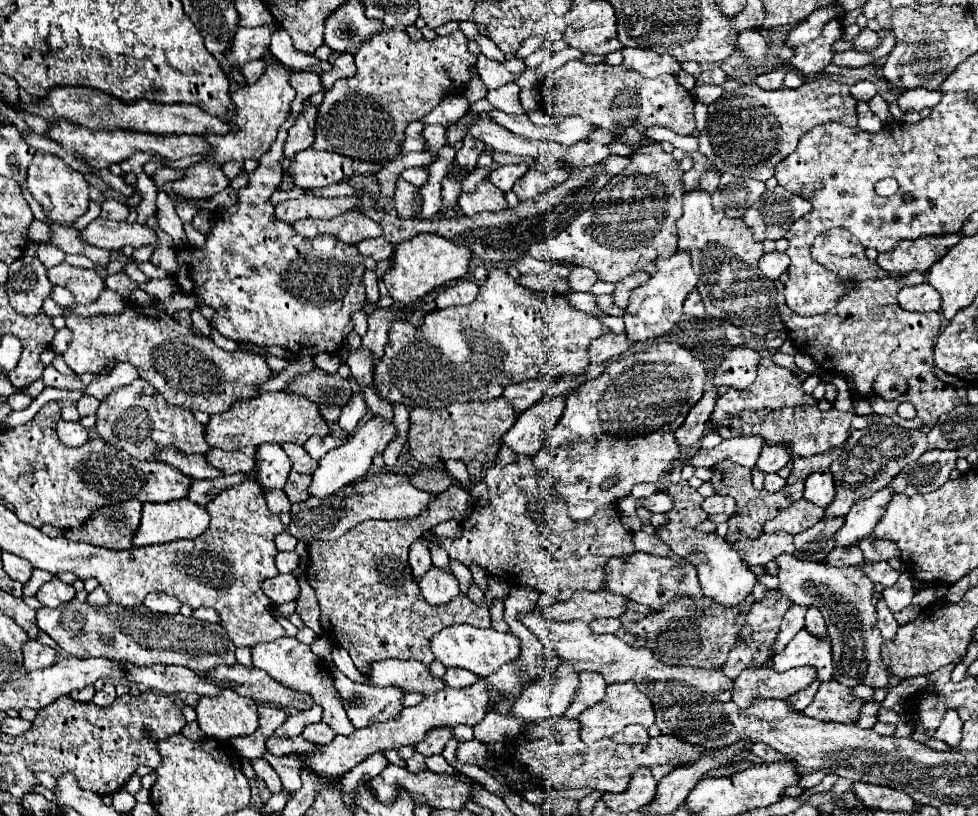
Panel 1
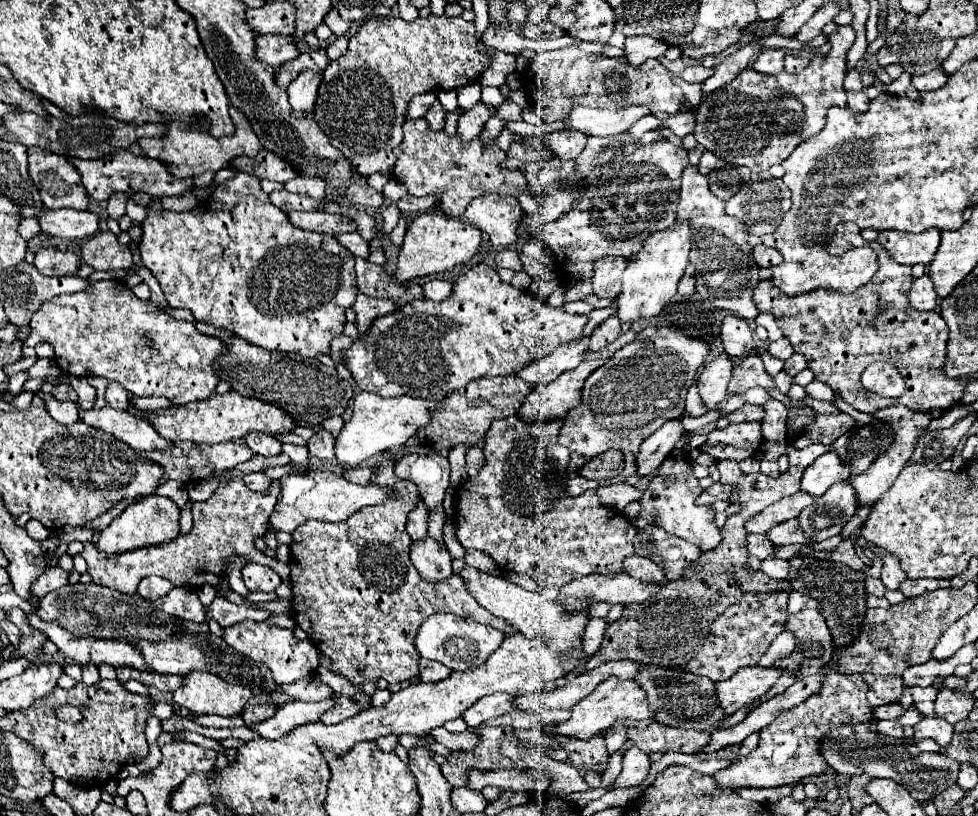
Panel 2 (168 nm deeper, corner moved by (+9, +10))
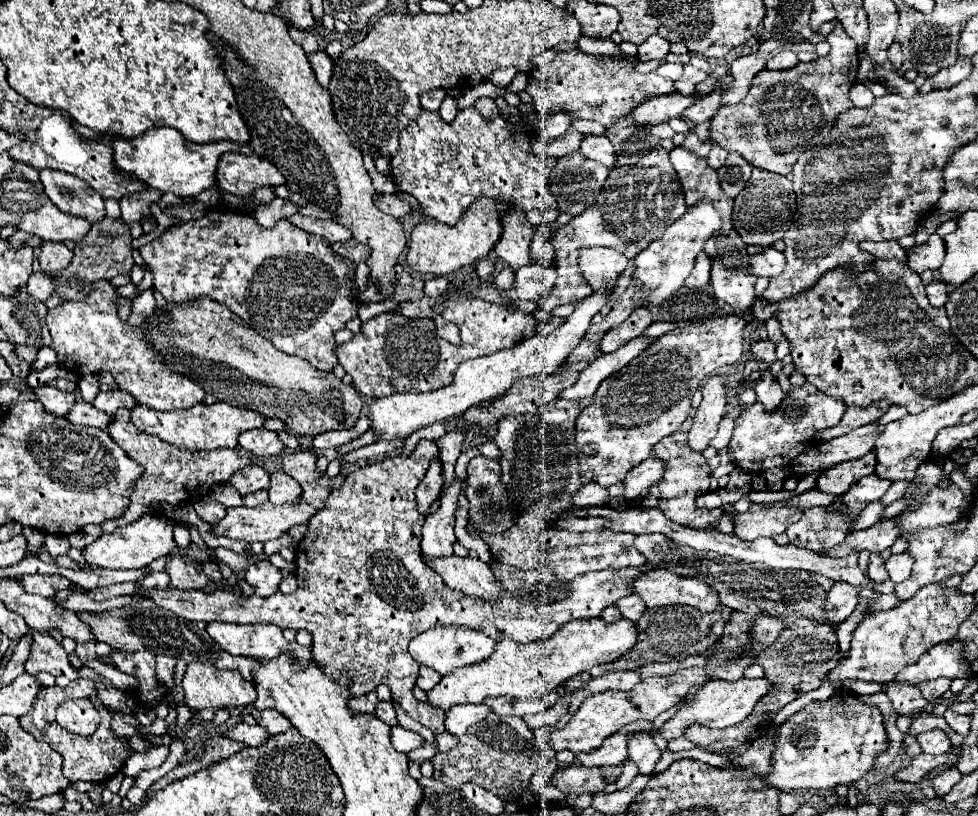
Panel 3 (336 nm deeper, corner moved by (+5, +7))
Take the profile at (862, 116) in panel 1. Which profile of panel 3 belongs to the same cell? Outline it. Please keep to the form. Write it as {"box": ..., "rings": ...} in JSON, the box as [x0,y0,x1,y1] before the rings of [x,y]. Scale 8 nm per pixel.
{"box":[849,82,875,108],"rings":[[[855,82],[855,84],[851,86],[849,96],[851,96],[851,100],[853,100],[853,104],[855,104],[857,108],[869,108],[869,106],[873,104],[873,100],[875,100],[873,92],[871,92],[869,86],[865,86],[863,82]]]}

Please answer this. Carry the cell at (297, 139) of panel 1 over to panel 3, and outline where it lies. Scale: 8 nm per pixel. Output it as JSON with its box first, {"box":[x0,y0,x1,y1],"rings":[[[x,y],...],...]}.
{"box":[309,50,333,86],"rings":[[[319,50],[319,52],[309,54],[309,62],[313,66],[313,72],[315,72],[319,84],[327,86],[329,78],[331,78],[331,70],[333,70],[333,60],[329,56],[325,56],[323,50]]]}

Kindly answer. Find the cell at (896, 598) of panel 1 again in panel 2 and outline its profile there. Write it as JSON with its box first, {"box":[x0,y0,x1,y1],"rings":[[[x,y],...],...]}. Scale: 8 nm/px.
{"box":[881,553,905,589],"rings":[[[885,553],[881,581],[883,581],[885,589],[899,589],[901,581],[905,581],[905,573],[903,573],[903,569],[899,567],[899,561],[897,561],[893,555],[887,555],[887,553]]]}

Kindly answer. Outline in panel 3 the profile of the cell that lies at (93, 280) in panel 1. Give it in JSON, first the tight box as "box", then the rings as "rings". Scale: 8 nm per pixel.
{"box":[39,242,73,276],"rings":[[[43,242],[41,244],[39,264],[41,264],[41,270],[49,276],[67,268],[71,258],[73,258],[73,252],[63,242]]]}

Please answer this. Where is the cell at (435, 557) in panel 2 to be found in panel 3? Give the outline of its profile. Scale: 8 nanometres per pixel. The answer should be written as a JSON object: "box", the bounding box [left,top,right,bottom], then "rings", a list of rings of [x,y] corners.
{"box":[421,480,467,558],"rings":[[[453,480],[439,498],[439,510],[431,512],[423,524],[421,552],[427,558],[451,556],[455,542],[455,512],[459,508],[459,496],[465,492],[467,480]]]}

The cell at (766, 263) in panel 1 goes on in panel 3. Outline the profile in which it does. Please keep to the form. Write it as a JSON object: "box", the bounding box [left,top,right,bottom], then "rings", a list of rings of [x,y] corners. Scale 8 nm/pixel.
{"box":[749,248,785,276],"rings":[[[765,248],[759,254],[749,256],[749,272],[753,276],[779,276],[785,268],[785,256],[783,252],[775,248]]]}

